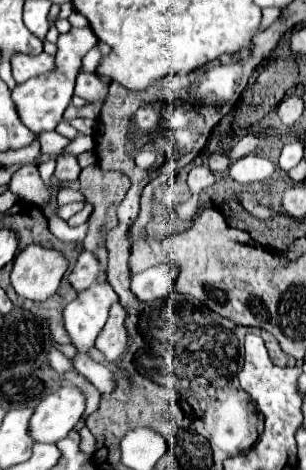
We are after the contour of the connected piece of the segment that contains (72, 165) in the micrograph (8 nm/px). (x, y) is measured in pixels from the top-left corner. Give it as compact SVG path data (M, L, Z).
M63 155L57 159L57 169L55 169L57 181L73 181L75 183L79 179L79 173L81 173L81 167L75 157Z

